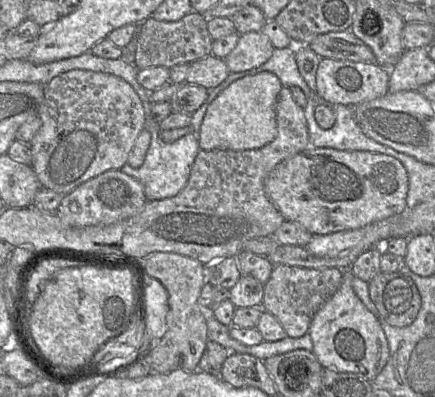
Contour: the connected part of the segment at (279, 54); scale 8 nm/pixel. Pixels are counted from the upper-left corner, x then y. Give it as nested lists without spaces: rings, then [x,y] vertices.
[[[291,43],[291,46],[289,46],[289,47],[281,48],[281,49],[274,49],[274,52],[273,52],[271,58],[266,63],[260,65],[257,68],[244,71],[243,77],[245,77],[247,75],[258,74],[258,73],[264,72],[264,71],[274,73],[280,79],[283,87],[298,86],[304,92],[304,94],[307,98],[307,102],[308,102],[308,99],[313,99],[313,100],[316,100],[318,102],[318,104],[325,104],[325,105],[328,105],[331,108],[333,108],[332,105],[334,105],[334,104],[330,104],[330,103],[324,101],[323,99],[321,99],[317,95],[317,87],[316,87],[316,93],[312,92],[312,90],[309,88],[309,86],[307,85],[307,83],[301,76],[297,63],[296,63],[296,58],[295,58],[295,44]]]

